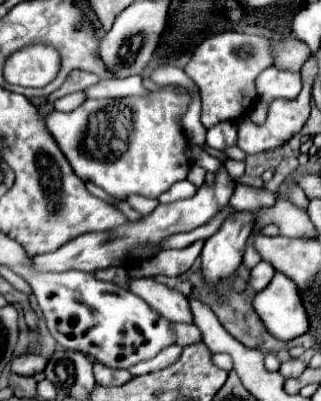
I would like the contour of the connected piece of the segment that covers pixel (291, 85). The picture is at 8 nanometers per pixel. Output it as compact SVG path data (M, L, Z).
M270 66L258 76L256 90L258 90L258 104L250 112L250 120L262 124L264 106L274 98L296 98L298 92L302 90L302 78L296 72L278 70L276 66Z

